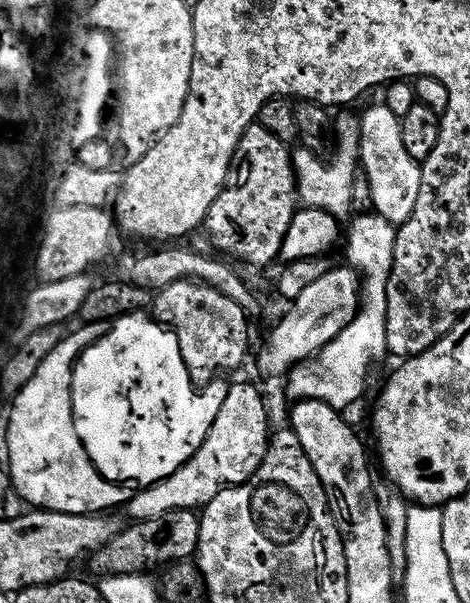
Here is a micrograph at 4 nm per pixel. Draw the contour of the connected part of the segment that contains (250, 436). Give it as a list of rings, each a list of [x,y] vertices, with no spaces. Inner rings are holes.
[[[232,383],[228,388],[226,401],[222,401],[222,409],[218,409],[218,417],[206,437],[206,441],[198,449],[198,453],[178,473],[158,481],[153,487],[147,487],[144,491],[139,491],[135,497],[129,499],[126,504],[129,520],[143,521],[162,517],[162,513],[171,511],[190,511],[196,508],[207,507],[214,497],[218,497],[220,491],[225,491],[228,487],[237,487],[239,483],[245,483],[264,464],[264,458],[268,452],[270,442],[270,430],[268,431],[268,407],[264,404],[264,399],[260,396],[260,391],[252,383]]]

